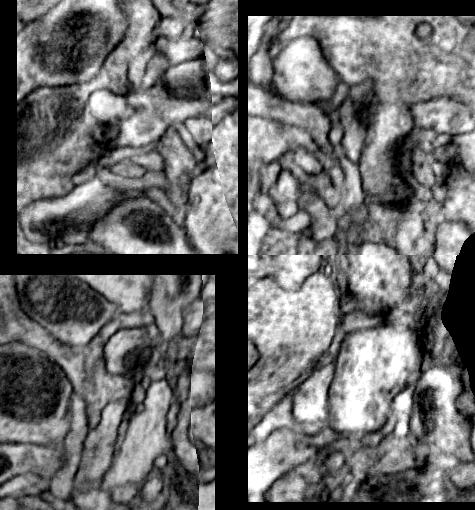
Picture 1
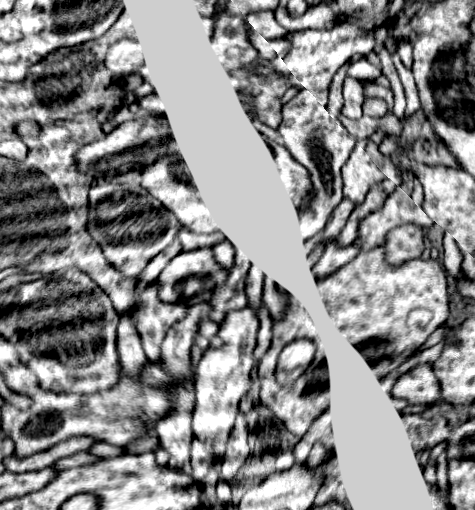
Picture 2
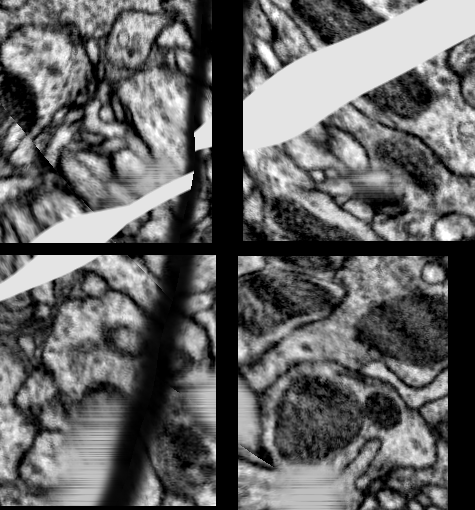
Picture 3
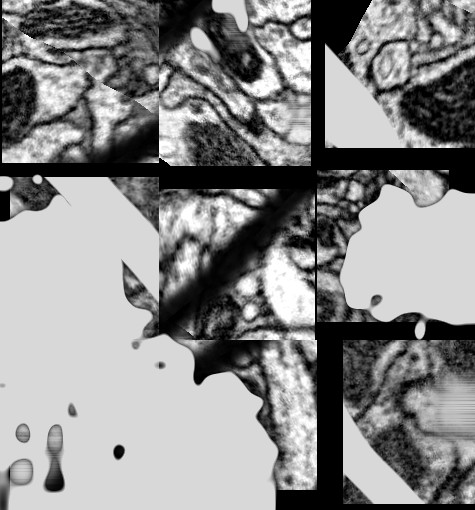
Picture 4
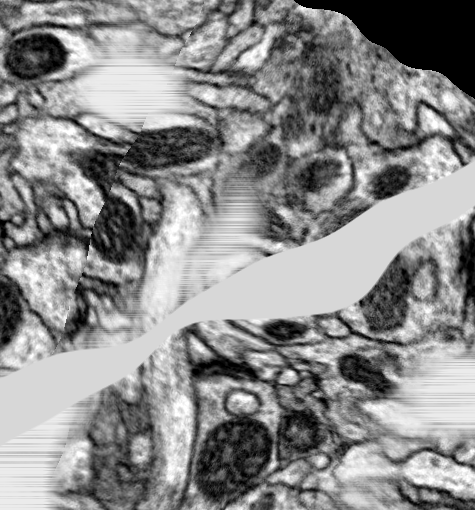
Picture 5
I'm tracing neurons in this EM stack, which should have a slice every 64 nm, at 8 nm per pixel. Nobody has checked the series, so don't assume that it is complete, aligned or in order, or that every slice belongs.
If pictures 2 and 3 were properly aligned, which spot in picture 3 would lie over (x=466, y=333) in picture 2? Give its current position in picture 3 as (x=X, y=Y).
(x=22, y=375)

